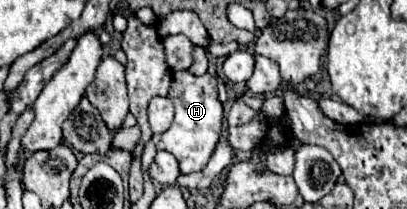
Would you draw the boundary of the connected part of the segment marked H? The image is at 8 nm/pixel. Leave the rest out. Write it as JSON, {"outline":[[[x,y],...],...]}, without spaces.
{"outline":[[[174,71],[168,97],[174,101],[176,115],[174,115],[170,129],[164,131],[162,135],[158,135],[154,145],[158,149],[170,151],[178,159],[180,173],[202,171],[206,167],[208,159],[212,157],[214,147],[220,139],[220,131],[222,131],[224,109],[222,109],[222,103],[218,101],[216,79],[210,73],[196,77],[196,75],[190,75],[188,71]]]}

